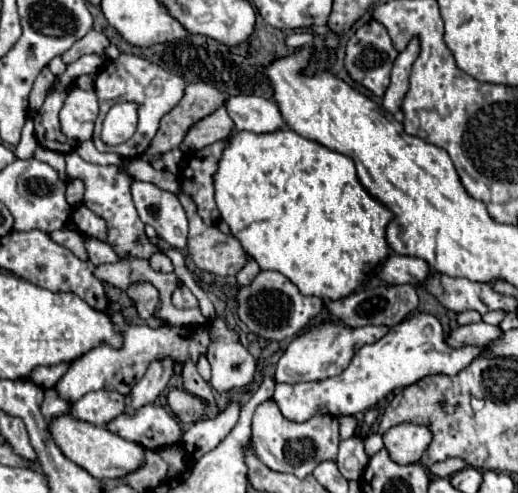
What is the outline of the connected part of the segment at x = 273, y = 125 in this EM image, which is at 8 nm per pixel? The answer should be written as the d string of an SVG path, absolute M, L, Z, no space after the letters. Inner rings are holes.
M228 95L224 103L236 129L254 133L272 133L286 127L274 101L254 95Z

